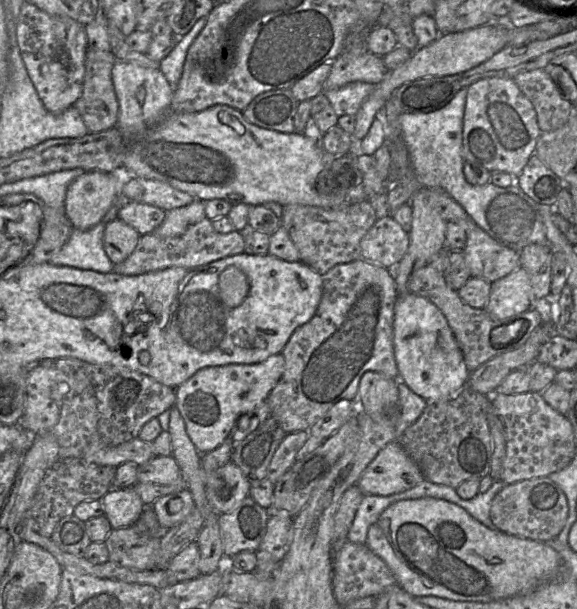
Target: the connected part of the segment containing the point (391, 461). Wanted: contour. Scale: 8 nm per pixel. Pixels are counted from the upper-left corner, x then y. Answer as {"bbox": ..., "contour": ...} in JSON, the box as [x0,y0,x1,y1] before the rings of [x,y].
{"bbox":[357,441,423,496],"contour":[[[393,441],[379,451],[357,485],[364,494],[388,496],[411,489],[423,480],[416,463],[399,442]]]}

